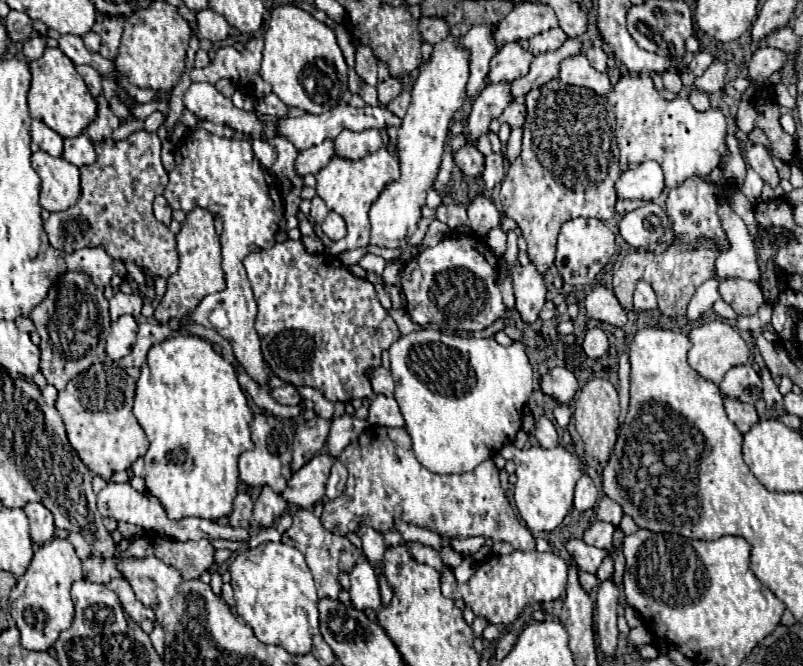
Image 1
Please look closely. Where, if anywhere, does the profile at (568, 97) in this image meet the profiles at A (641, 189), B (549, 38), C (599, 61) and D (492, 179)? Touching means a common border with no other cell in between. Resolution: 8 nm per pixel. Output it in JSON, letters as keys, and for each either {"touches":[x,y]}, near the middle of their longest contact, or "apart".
{"A":{"touches":[615,184]},"B":"apart","C":"apart","D":{"touches":[504,173]}}

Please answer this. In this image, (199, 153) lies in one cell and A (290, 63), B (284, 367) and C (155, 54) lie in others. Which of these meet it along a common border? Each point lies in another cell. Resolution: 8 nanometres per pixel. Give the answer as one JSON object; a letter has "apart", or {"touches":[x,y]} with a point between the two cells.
{"A":"apart","B":{"touches":[256,302]},"C":"apart"}

